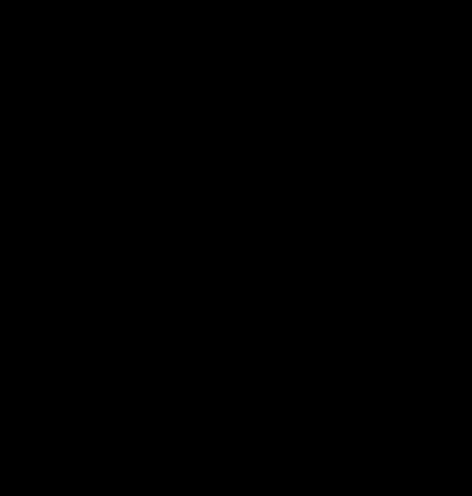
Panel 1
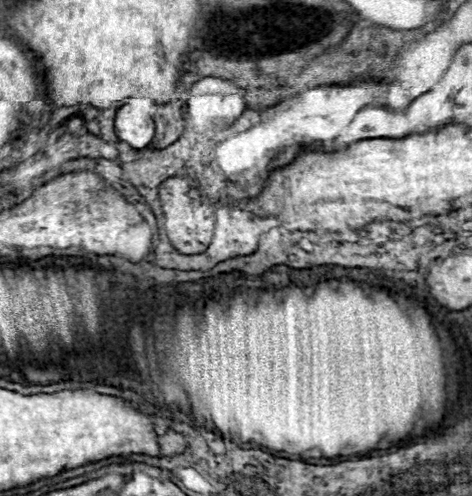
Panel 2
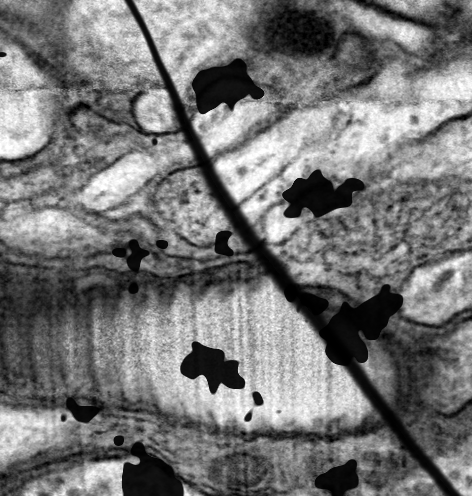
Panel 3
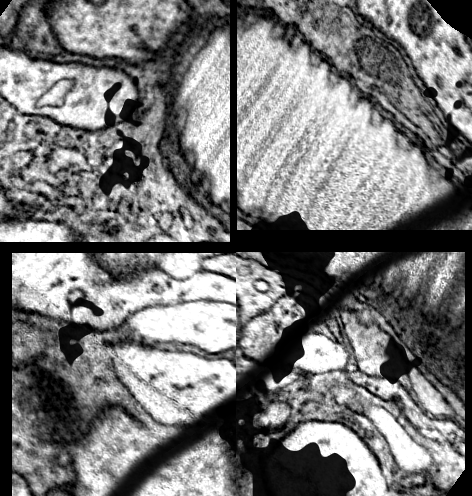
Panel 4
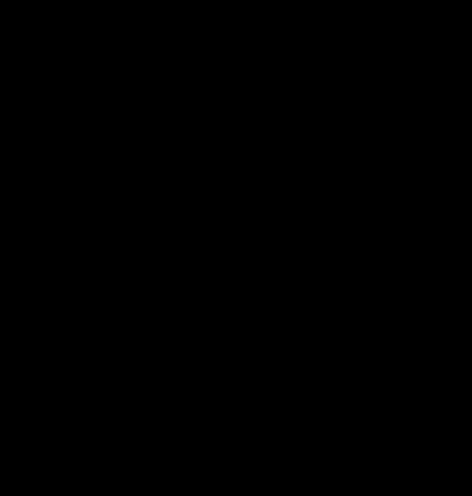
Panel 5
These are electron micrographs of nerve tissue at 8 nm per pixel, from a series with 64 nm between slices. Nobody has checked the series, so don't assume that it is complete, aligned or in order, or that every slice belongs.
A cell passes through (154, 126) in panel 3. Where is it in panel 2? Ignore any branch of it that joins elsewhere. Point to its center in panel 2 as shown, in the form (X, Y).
(138, 128)

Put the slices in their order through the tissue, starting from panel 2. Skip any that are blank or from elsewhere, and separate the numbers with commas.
2, 3, 4

